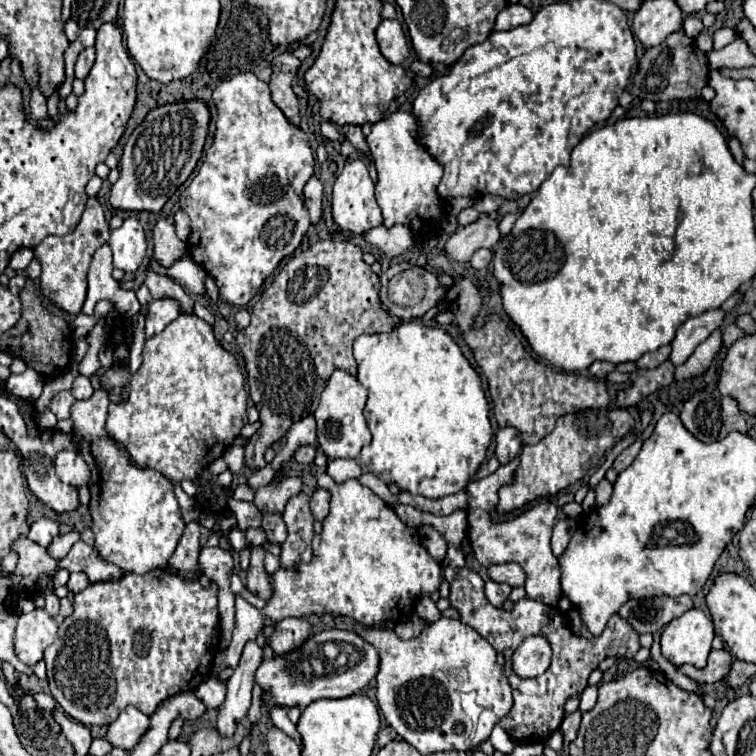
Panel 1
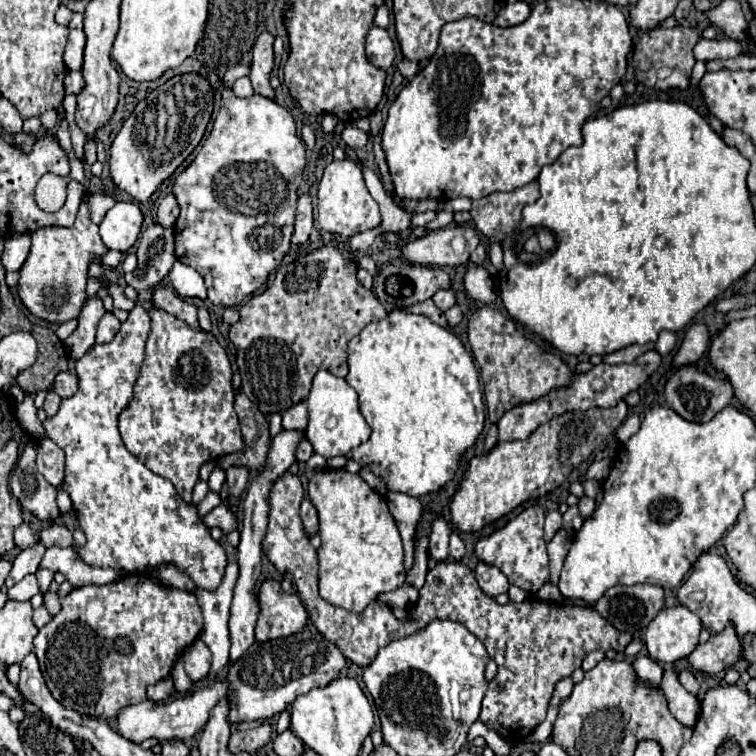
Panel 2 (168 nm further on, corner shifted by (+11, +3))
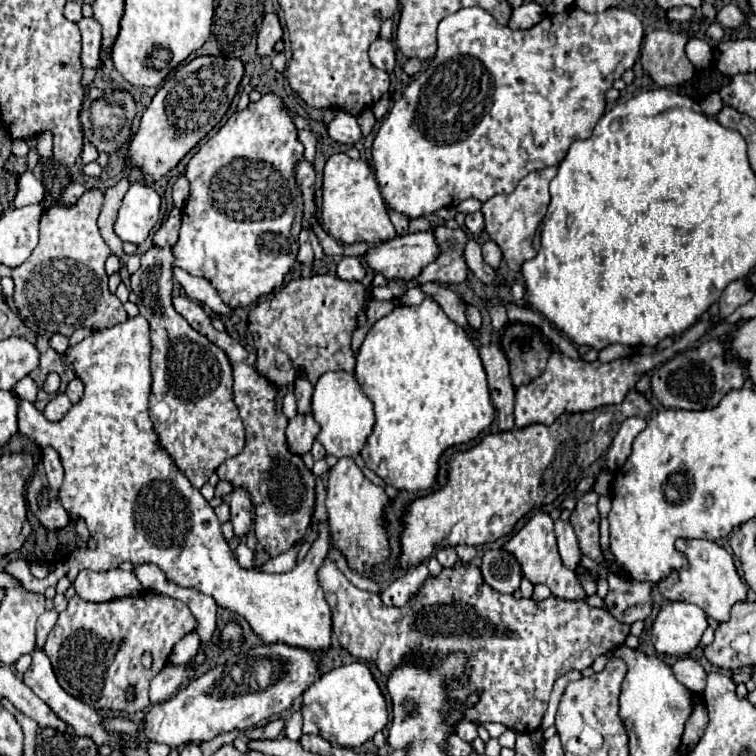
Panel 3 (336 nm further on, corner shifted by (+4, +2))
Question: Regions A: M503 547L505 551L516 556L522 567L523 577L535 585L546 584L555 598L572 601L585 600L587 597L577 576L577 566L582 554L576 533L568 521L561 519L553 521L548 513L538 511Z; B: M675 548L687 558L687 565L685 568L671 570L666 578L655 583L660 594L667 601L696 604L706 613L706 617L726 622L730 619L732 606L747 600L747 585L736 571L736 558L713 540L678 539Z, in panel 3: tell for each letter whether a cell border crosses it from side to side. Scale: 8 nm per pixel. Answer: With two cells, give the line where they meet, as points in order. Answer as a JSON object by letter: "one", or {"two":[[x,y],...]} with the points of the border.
{"A":{"two":[[553,521],[556,547],[561,561],[567,567],[576,571]]},"B":"one"}

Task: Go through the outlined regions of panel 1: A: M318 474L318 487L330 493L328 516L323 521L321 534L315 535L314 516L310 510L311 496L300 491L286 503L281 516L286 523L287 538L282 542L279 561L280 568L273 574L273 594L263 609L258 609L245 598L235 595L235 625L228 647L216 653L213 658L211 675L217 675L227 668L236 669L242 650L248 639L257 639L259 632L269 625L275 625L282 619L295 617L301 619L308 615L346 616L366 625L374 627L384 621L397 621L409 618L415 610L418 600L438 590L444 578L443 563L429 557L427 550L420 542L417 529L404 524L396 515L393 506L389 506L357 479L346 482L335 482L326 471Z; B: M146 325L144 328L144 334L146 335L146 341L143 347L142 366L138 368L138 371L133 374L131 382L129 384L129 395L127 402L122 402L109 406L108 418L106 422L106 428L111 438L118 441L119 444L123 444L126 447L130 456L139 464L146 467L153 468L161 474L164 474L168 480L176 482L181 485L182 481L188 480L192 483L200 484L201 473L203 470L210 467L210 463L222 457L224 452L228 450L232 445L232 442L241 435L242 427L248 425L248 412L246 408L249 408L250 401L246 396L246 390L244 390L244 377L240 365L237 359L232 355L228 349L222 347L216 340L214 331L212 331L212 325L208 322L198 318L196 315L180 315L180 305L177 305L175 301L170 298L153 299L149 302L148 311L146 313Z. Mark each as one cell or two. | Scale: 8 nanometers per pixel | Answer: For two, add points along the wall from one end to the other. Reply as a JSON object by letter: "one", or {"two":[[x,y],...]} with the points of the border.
{"A":{"two":[[314,534],[311,544],[312,556],[308,562],[299,564],[295,568],[280,567]]},"B":{"two":[[179,315],[157,334],[147,339]]}}

